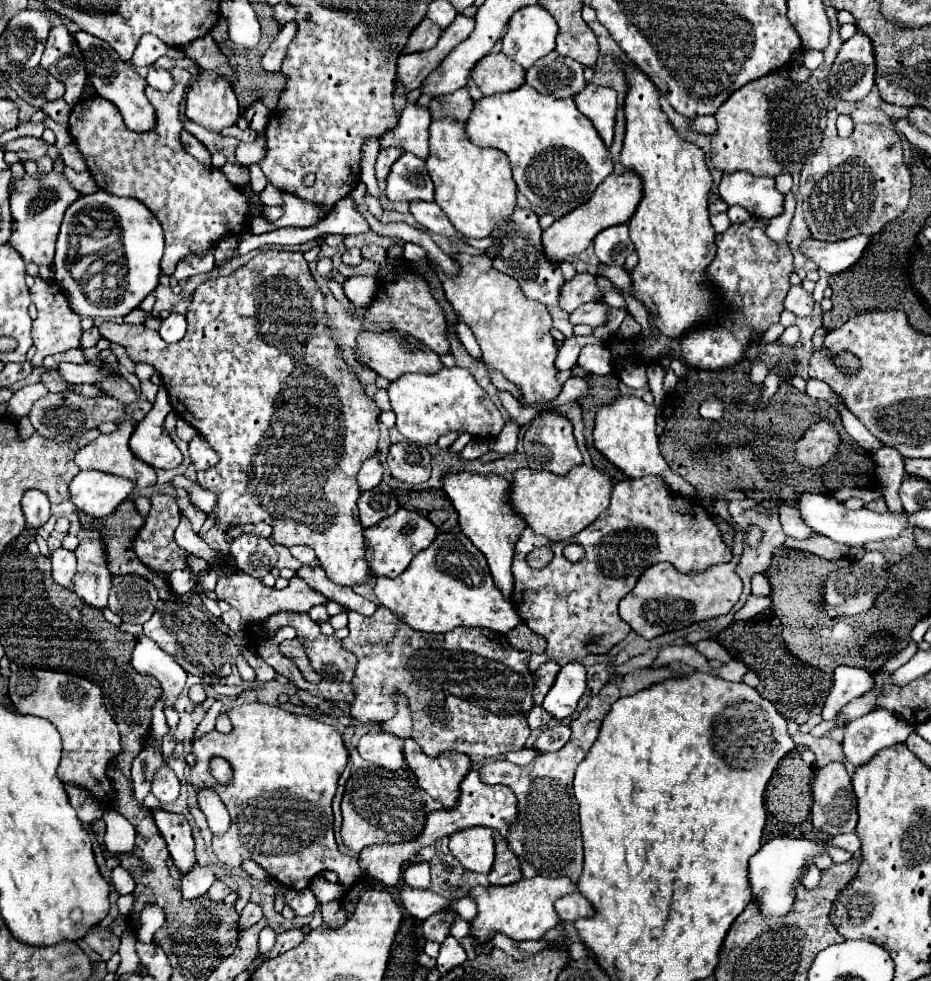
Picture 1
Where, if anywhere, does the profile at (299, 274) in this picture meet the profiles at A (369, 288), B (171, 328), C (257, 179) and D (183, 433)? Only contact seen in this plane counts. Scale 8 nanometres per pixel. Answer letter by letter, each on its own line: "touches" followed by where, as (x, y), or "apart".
A: apart
B: touches (180, 339)
C: apart
D: touches (190, 424)

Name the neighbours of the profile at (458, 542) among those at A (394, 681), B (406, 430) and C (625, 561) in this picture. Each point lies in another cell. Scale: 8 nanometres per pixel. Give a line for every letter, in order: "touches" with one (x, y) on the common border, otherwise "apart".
A: touches (438, 633)
B: apart
C: touches (515, 609)

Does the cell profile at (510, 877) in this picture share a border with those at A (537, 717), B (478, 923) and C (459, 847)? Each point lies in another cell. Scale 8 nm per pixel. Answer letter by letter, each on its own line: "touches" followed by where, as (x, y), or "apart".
A: apart
B: touches (507, 884)
C: touches (495, 852)

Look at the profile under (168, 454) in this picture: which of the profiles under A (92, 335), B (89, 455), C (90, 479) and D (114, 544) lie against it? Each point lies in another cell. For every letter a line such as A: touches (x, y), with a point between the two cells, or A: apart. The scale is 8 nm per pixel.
A: apart
B: touches (135, 454)
C: apart
D: apart

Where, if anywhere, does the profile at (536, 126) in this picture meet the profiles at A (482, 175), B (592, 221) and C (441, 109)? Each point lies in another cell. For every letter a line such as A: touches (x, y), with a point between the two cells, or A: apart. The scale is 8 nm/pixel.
A: touches (494, 148)
B: touches (587, 200)
C: touches (472, 110)

